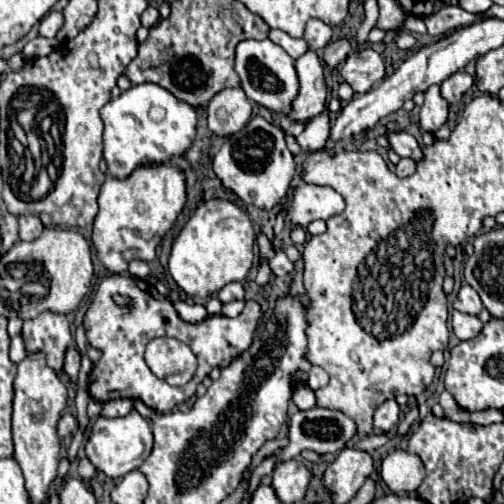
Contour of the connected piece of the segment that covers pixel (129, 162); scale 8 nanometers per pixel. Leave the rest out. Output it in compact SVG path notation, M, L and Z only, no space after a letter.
M141 83L133 85L131 89L123 91L119 97L111 99L103 109L101 109L101 121L105 125L103 131L103 159L107 161L109 173L113 177L127 177L135 167L139 165L149 165L149 163L165 163L173 155L185 153L185 149L193 143L195 139L195 125L197 125L197 111L179 99L175 99L169 91L155 83Z

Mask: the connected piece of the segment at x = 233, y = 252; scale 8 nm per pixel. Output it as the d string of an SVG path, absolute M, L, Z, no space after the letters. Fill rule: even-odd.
M211 199L195 209L177 235L169 257L169 273L187 297L209 299L227 283L247 277L253 265L253 243L255 231L249 215L233 201Z

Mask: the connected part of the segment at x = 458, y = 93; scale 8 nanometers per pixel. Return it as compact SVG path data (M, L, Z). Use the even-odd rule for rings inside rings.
M459 69L457 73L453 73L449 79L441 83L441 95L449 103L457 103L463 97L463 93L471 89L471 85L473 85L473 77L467 71Z

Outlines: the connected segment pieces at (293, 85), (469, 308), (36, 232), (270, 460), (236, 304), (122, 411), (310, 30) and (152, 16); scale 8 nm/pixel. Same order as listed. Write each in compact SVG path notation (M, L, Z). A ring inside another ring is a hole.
M271 39L263 41L241 41L237 45L237 55L235 55L235 71L241 77L241 87L249 99L255 103L267 107L273 113L289 113L293 105L293 97L297 97L297 71L295 71L295 61Z
M465 283L465 285L459 289L459 293L457 293L455 301L453 301L453 307L455 307L457 311L469 313L469 315L479 315L479 311L483 309L483 303L481 303L479 295Z
M21 215L19 217L19 235L23 241L33 241L41 235L43 223L37 215Z
M267 457L254 470L254 472L252 474L252 478L250 478L249 487L248 487L248 489L245 493L245 498L250 498L251 497L251 495L255 492L255 489L257 489L259 483L261 482L261 479L264 476L267 476L267 475L273 473L275 463L276 463L276 458L275 457Z
M235 300L230 303L222 304L222 313L230 318L235 318L243 311L244 306L244 300Z
M115 399L107 401L101 409L101 417L125 417L135 409L135 403L131 399Z
M311 19L307 23L307 29L305 29L303 39L309 43L309 49L313 49L313 51L323 49L331 41L331 27L325 25L319 19Z
M147 7L143 11L143 15L141 15L141 25L147 27L147 29L151 29L157 21L159 21L159 11L155 7Z

